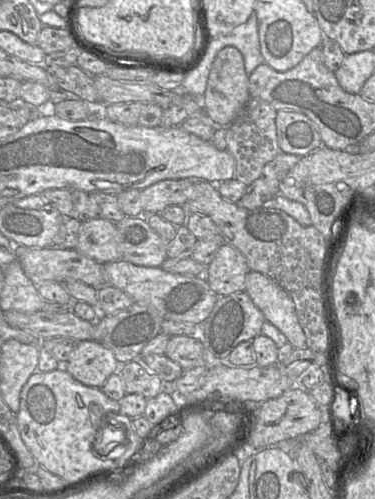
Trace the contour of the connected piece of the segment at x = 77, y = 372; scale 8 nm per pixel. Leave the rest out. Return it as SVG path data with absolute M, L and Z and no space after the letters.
M94 340L78 341L69 359L60 364L75 380L98 388L120 367L113 352Z

